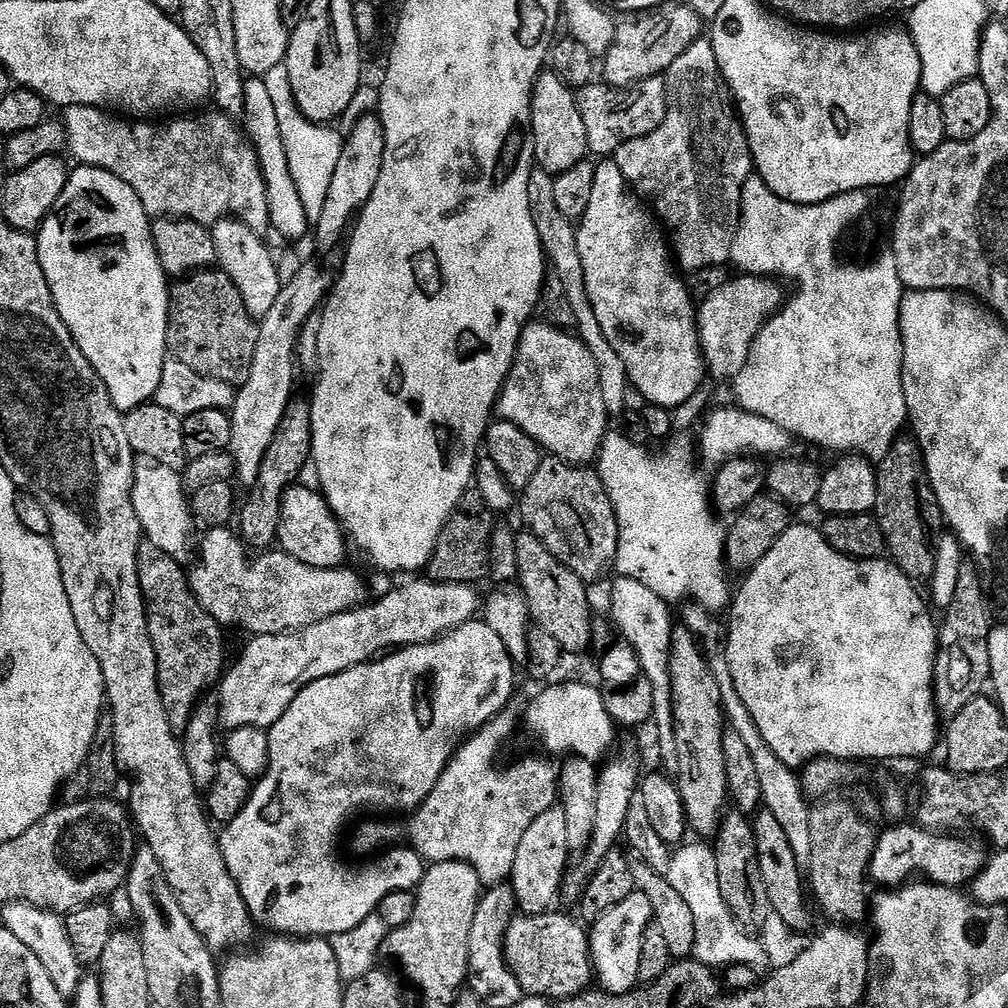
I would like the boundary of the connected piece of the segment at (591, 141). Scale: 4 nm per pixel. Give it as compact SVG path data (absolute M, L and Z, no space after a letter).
M663 75L651 76L649 80L641 80L627 88L593 82L579 89L578 103L586 126L589 153L596 158L608 158L626 142L642 138L662 126L668 109L668 82Z

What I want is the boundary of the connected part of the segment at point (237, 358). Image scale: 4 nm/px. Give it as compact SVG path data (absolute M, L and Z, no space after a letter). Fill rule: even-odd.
M206 268L203 272L194 272L191 276L177 279L171 285L168 297L168 350L175 359L190 366L190 370L218 382L243 386L250 378L259 337L257 317L248 313L246 302L242 302L242 294L238 294L238 286L234 286L223 270Z

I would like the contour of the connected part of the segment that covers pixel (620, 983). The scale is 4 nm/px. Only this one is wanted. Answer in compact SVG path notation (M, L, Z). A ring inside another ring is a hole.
M635 890L613 908L601 911L596 918L596 925L593 928L591 926L588 938L594 980L611 996L621 996L633 991L640 984L639 966L642 963L643 936L654 920L652 903L645 892Z

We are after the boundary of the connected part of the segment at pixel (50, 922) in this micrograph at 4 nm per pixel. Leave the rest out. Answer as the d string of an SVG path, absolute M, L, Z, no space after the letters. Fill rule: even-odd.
M12 902L4 912L3 927L8 929L14 938L18 938L30 949L46 966L46 974L58 986L58 990L66 998L72 998L72 995L80 988L80 970L82 963L76 956L74 942L71 940L71 934L68 929L68 921L59 911L43 907L31 902Z

